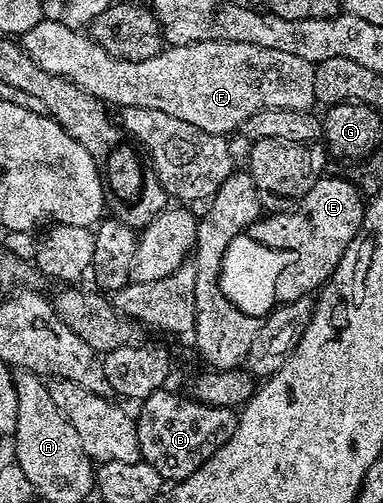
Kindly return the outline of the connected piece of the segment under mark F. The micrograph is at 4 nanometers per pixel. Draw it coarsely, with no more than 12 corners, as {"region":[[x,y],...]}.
{"region":[[45,20],[20,44],[111,107],[230,136],[310,110],[314,66],[239,42],[133,62]]}

